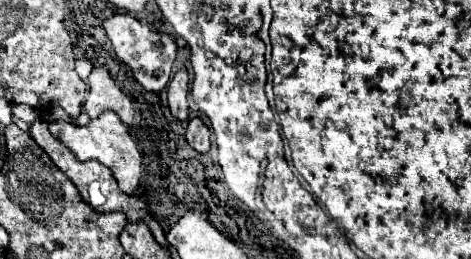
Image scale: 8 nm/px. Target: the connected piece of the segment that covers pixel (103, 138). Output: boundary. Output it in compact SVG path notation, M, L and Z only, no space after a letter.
M106 110L102 112L98 118L90 120L86 126L72 126L64 120L56 120L56 122L50 122L50 132L54 138L58 138L64 146L68 146L78 160L98 160L100 164L108 166L120 186L122 192L126 194L132 194L138 184L140 184L140 178L142 178L142 154L138 152L136 148L136 142L132 140L128 128L122 124L122 120Z

